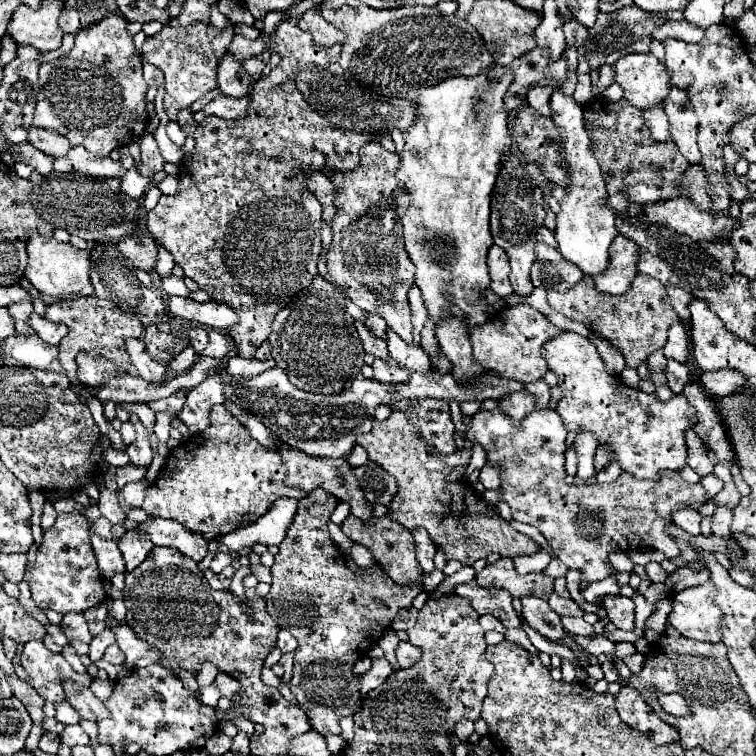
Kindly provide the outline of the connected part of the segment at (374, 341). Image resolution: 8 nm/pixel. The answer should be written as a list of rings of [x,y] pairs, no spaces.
[[[356,322],[356,328],[358,328],[358,334],[362,338],[362,344],[364,344],[364,350],[366,354],[372,354],[374,358],[382,358],[382,360],[388,360],[390,358],[390,352],[388,352],[388,346],[382,338],[378,336],[372,336],[370,330],[362,324],[362,322]]]

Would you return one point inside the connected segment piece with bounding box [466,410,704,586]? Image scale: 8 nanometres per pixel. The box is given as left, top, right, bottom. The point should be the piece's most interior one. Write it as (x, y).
(583, 524)

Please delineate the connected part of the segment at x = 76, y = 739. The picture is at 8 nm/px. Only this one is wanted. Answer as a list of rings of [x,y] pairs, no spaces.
[[[79,724],[66,726],[62,732],[62,741],[70,748],[76,745],[90,745],[90,737]]]

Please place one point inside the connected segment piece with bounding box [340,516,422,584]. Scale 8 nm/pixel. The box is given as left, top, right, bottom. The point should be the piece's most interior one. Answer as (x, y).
(392, 547)

